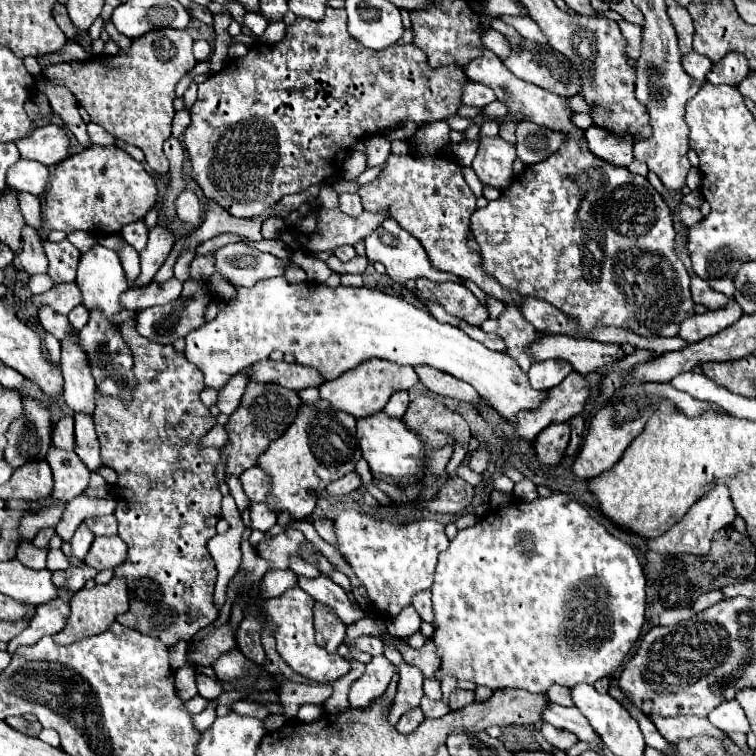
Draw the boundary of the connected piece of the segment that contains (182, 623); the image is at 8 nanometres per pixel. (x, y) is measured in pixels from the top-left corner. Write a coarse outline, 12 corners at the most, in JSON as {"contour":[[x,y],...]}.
{"contour":[[119,331],[137,389],[93,413],[127,561],[117,621],[171,647],[219,617],[203,373]]}

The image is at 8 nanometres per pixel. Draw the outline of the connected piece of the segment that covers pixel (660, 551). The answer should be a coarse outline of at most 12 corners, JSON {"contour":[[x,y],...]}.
{"contour":[[727,487],[647,541],[645,575],[657,581],[677,553],[707,555],[711,537],[737,517]]}

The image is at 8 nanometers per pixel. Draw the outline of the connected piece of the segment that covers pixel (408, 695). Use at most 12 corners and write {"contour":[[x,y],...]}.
{"contour":[[389,645],[383,653],[399,667],[399,685],[389,721],[397,723],[407,709],[419,707],[423,677]]}

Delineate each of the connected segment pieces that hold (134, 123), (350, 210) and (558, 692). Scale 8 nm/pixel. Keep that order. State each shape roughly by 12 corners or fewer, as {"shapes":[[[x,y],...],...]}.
{"shapes":[[[187,31],[49,65],[93,123],[165,175]],[[341,193],[339,209],[345,215],[359,217],[363,205],[357,193]],[[561,685],[549,689],[549,701],[573,707],[571,691]]]}

